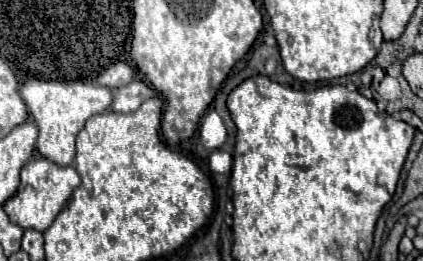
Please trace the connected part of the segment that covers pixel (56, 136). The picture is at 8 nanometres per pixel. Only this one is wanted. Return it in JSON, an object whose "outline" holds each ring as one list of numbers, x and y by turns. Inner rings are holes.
{"outline":[[33,78,21,86,21,98,25,100,29,114,39,126,39,154,53,160,59,166,69,166,75,160,77,134,83,130,85,122,91,116,109,110,113,102,113,92,107,86,91,82,49,82]]}

